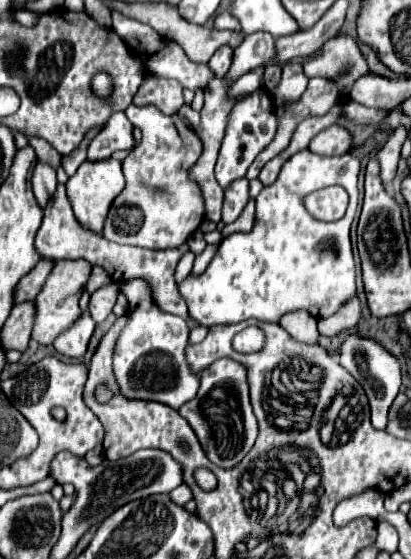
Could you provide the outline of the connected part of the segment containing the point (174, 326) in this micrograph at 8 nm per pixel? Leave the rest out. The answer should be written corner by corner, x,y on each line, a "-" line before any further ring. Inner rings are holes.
139,278
121,284
121,290
129,300
129,322
115,344
115,356
113,356
115,378
121,386
121,392
127,398
157,400
165,402
171,408
181,408
193,396
197,396
199,390
199,374
193,374
185,358
185,348
189,341
193,344
203,342
203,338
207,336
207,328
205,326
193,328
189,335
189,326
185,324
185,320
163,312
153,302
153,294
149,294
147,286
149,284
141,282
-
145,310
153,310
155,314
-
135,318
139,328
133,328

